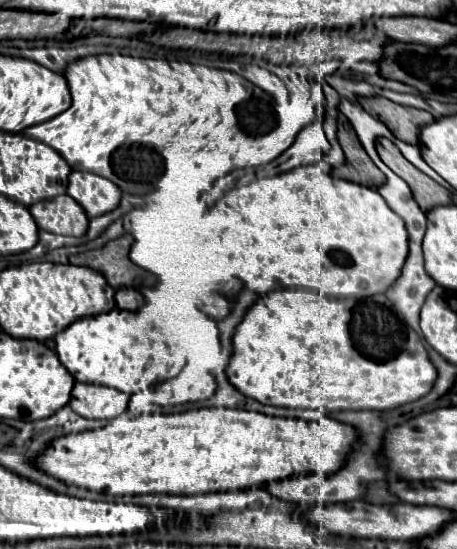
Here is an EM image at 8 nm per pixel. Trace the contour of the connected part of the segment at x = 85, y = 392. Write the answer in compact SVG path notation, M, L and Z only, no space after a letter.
M77 382L71 392L69 406L83 418L109 420L119 416L127 408L129 396L107 386Z

